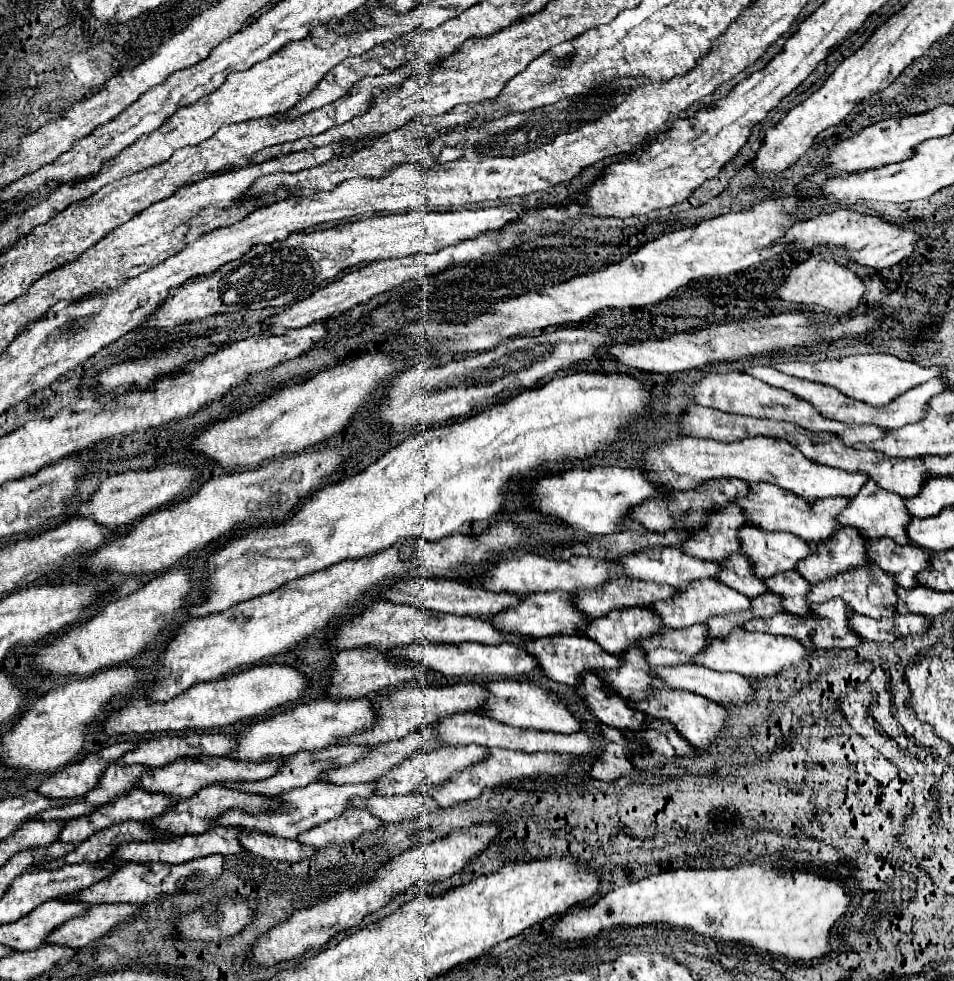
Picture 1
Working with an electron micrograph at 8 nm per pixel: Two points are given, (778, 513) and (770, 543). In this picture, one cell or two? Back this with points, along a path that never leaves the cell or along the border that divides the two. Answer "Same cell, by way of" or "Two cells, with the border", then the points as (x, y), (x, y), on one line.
Two cells, with the border (745, 525), (753, 526), (771, 533), (787, 532), (790, 534), (795, 534), (796, 536), (798, 536), (798, 538), (804, 540), (804, 542), (813, 545)

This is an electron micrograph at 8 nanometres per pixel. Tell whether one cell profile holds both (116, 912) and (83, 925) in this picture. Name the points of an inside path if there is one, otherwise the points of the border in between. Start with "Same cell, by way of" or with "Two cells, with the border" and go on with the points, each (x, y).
Same cell, by way of (103, 921)

